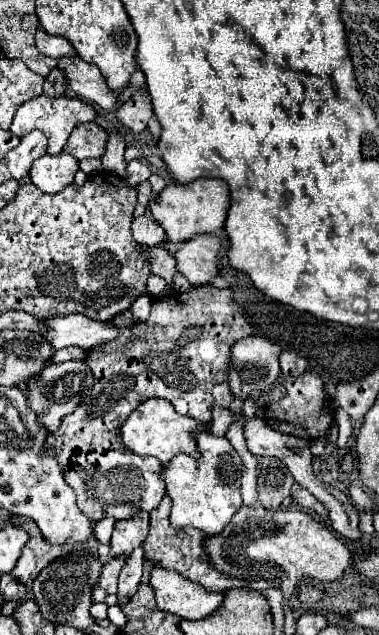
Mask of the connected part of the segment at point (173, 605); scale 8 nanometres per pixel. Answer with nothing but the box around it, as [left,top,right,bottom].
[149,567,223,619]

